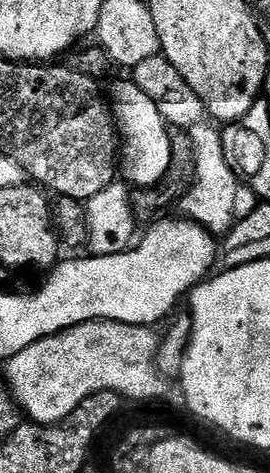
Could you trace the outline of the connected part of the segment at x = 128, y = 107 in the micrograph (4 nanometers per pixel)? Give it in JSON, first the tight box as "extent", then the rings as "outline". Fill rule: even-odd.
{"extent":[110,80,170,188],"outline":[[[125,80],[113,84],[110,109],[118,135],[118,170],[123,181],[136,188],[158,184],[166,176],[166,168],[170,168],[169,125],[158,112],[158,104],[136,82]]]}

